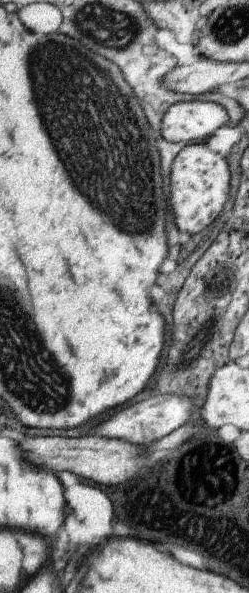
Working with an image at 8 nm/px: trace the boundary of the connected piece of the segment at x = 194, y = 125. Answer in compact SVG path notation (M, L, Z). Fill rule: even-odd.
M185 101L172 104L163 113L160 122L160 135L166 141L180 143L180 141L198 141L204 139L214 133L215 129L228 125L229 115L227 111L220 105L214 102L202 101Z

